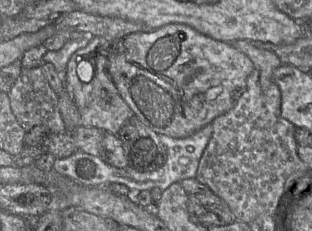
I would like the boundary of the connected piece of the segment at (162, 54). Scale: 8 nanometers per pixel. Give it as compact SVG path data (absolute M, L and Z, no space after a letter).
M179 23L132 33L124 37L108 56L108 72L134 114L156 133L173 138L189 137L232 109L246 90L246 80L253 69L254 65L248 56L232 43L215 40Z

